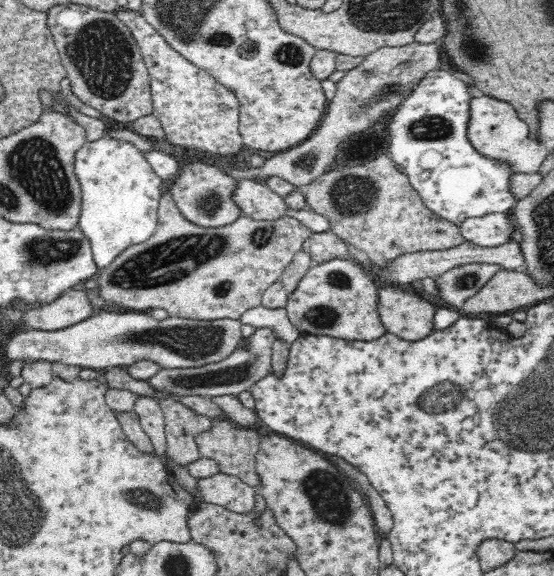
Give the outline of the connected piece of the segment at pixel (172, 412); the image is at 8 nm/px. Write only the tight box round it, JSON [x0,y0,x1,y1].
[159,400,214,466]

